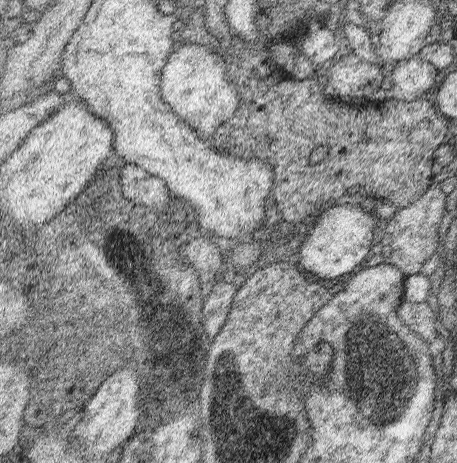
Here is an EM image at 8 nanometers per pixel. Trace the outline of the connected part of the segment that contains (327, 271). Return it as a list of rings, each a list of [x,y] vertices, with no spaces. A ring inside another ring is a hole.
[[[361,203],[337,204],[323,211],[317,218],[317,224],[303,238],[300,265],[322,279],[335,279],[353,273],[361,263],[367,261],[372,254],[373,239],[377,235],[381,217],[378,212],[367,212]]]

